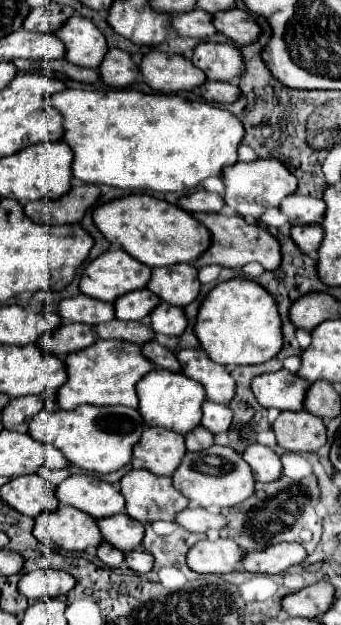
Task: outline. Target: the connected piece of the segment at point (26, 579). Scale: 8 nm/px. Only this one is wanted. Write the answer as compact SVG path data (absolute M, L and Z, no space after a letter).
M56 569L34 570L24 573L18 581L18 593L28 599L56 598L66 595L74 587L74 577Z

